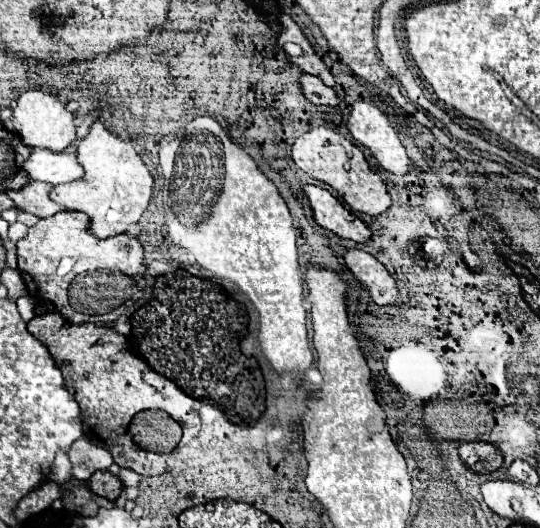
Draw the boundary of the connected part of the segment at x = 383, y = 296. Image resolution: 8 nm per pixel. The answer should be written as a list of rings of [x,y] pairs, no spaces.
[[[347,249],[345,255],[347,269],[355,275],[355,279],[369,291],[371,299],[377,305],[391,305],[397,299],[397,287],[387,269],[369,253],[361,249]]]

